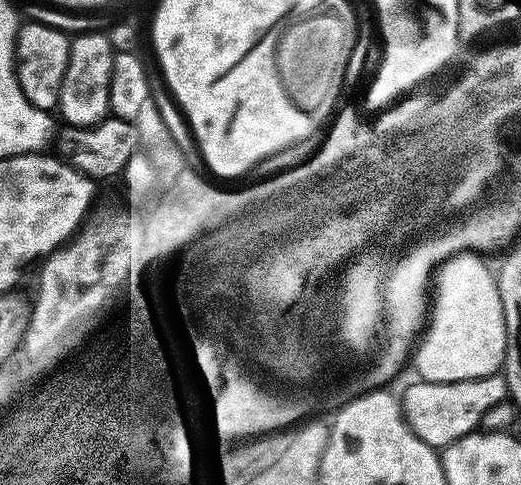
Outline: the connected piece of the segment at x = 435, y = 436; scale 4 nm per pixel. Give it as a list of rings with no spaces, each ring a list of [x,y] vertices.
[[[500,375],[480,377],[477,381],[426,381],[416,382],[402,396],[405,425],[409,425],[426,444],[443,447],[465,437],[481,424],[486,411],[505,400],[504,378]]]

